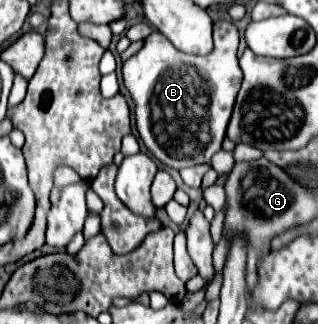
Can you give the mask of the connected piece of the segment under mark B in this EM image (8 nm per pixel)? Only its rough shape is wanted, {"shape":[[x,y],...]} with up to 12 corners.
{"shape":[[236,26],[206,56],[152,32],[124,62],[136,128],[170,168],[222,148],[242,82]]}

